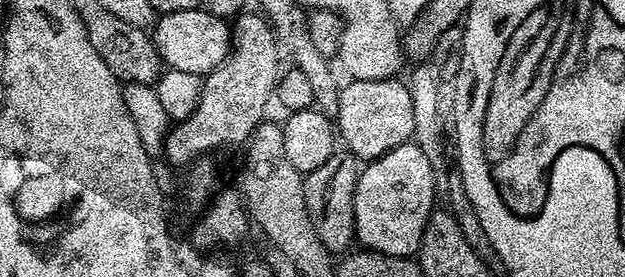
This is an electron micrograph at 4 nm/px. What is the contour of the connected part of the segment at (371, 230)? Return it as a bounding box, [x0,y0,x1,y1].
[355,140,439,258]

